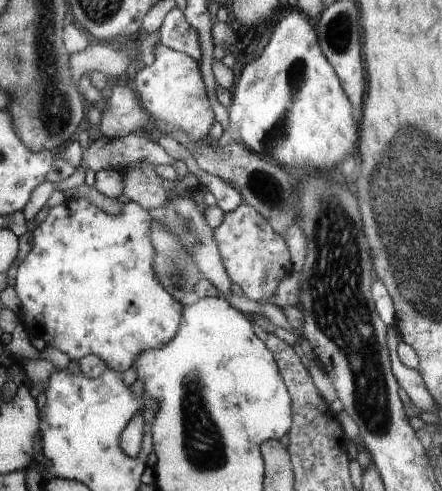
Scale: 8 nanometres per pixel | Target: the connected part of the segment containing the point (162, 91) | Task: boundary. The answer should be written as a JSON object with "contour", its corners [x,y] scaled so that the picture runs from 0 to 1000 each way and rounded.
{"contour":[[[362,84],[351,96],[348,116],[351,124],[342,132],[310,147],[305,167],[299,171],[314,189],[319,214],[337,226],[337,234],[351,238],[351,246],[360,251],[353,263],[362,265],[364,273],[396,259],[405,267],[419,267],[419,275],[446,295],[450,287],[468,281],[477,257],[489,248],[482,220],[468,200],[455,145],[450,145],[452,128],[414,106],[382,100]]]}

